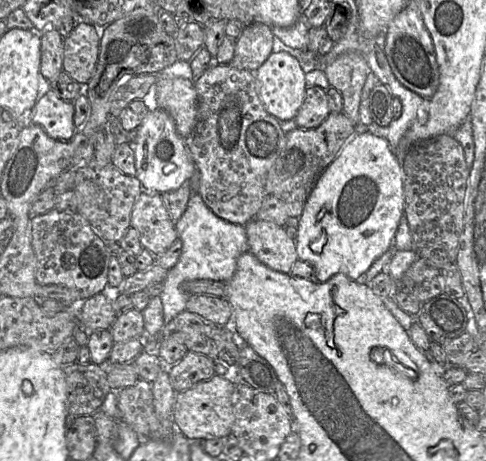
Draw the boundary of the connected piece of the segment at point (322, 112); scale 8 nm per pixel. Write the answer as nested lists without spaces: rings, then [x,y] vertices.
[[[318,86],[306,88],[304,101],[294,118],[297,128],[317,128],[330,114],[327,91]]]

